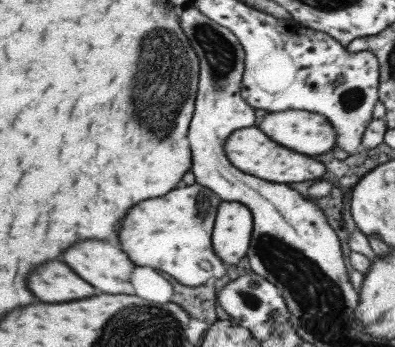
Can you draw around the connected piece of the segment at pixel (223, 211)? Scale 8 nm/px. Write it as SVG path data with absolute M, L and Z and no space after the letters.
M219 202L210 241L223 265L237 265L246 255L252 232L251 212L239 202Z

